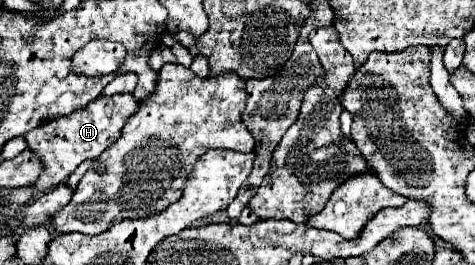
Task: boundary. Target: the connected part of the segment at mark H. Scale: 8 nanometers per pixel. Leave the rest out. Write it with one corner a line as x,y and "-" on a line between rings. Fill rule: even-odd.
131,93
99,96
85,109
79,109
79,111
75,111
67,117
55,119
55,121
47,121
47,123
39,125
37,129
25,133
23,137
25,137
27,145
45,163
45,171
37,179
35,187
39,191
47,191
59,183
65,183
67,177
77,169
79,163
83,163
87,159
97,159
103,153
103,149
107,149
111,143
115,143
119,139
119,133
127,121
127,117
131,117
131,113
135,109
137,109
137,101

